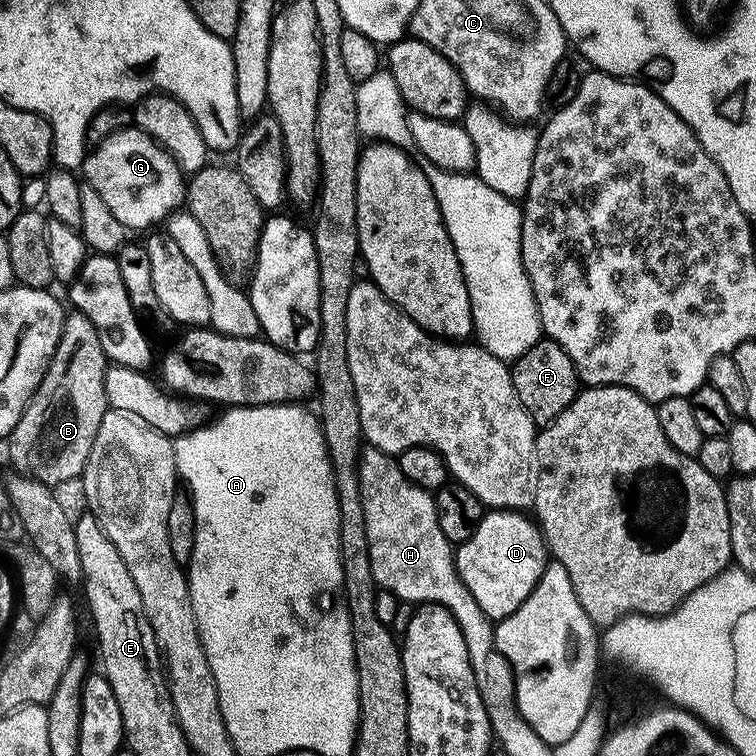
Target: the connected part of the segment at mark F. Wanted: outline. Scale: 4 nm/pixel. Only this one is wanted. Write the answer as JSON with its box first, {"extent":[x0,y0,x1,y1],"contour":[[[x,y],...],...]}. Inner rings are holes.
{"extent":[511,338,582,426],"contour":[[[547,338],[541,339],[522,359],[515,361],[511,370],[514,390],[518,390],[522,406],[526,406],[530,418],[534,418],[537,426],[555,422],[558,414],[566,411],[582,391],[582,381],[570,354],[566,354],[558,342]]]}

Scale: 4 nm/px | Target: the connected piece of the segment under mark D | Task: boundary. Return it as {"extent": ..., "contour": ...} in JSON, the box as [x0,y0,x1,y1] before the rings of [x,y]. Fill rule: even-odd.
{"extent":[455,511,550,622],"contour":[[[489,511],[484,521],[478,526],[476,533],[470,538],[470,542],[459,545],[455,549],[456,569],[460,575],[460,581],[470,590],[474,596],[474,602],[482,606],[482,614],[486,614],[493,622],[499,622],[510,618],[534,594],[542,574],[550,563],[548,545],[544,542],[544,533],[535,519],[519,512]]]}

